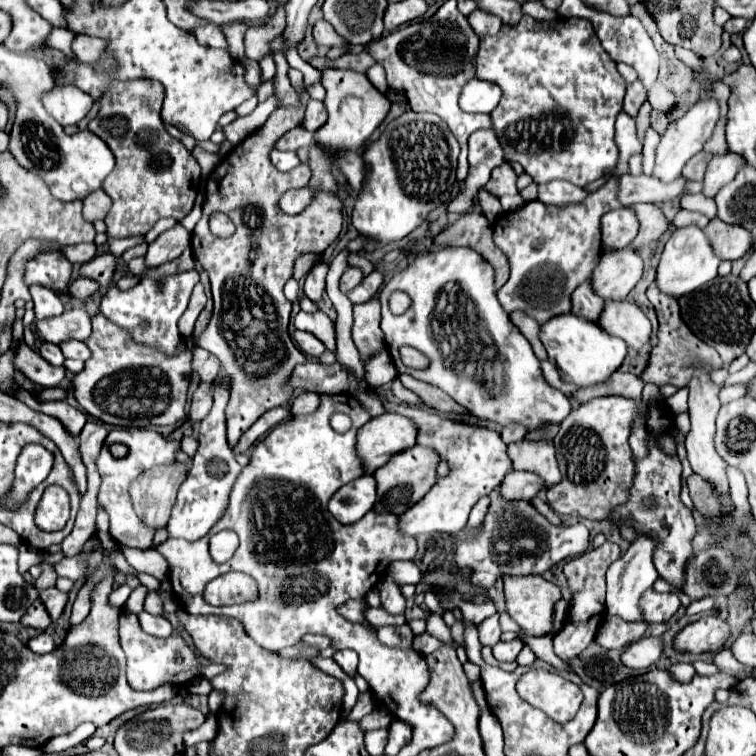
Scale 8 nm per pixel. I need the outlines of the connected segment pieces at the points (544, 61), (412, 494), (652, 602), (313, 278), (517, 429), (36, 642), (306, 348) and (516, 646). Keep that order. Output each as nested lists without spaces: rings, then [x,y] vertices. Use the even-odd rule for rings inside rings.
[[[525,15],[521,19],[519,25],[511,27],[511,25],[503,25],[501,31],[493,37],[483,37],[481,39],[481,47],[479,47],[479,55],[477,55],[477,79],[483,81],[493,81],[501,87],[503,97],[501,103],[493,109],[491,119],[493,119],[493,133],[497,135],[503,151],[505,151],[505,159],[507,161],[517,161],[523,165],[523,169],[533,177],[533,181],[537,185],[541,183],[549,183],[553,179],[565,179],[577,187],[587,187],[589,183],[593,183],[595,179],[603,177],[605,173],[611,173],[617,167],[619,161],[619,149],[615,145],[615,119],[619,115],[619,111],[623,109],[623,97],[625,97],[625,79],[619,75],[617,65],[609,59],[607,51],[599,45],[599,39],[593,31],[593,25],[585,19],[579,17],[571,17],[571,19],[563,19],[563,17],[555,17],[551,21],[535,21],[533,17]]]
[[[415,445],[393,455],[385,467],[379,467],[373,473],[377,479],[377,503],[373,509],[389,511],[393,515],[405,513],[413,503],[423,499],[423,495],[437,483],[437,467],[441,461],[441,455],[435,455],[435,451],[425,445]]]
[[[649,589],[649,593],[643,597],[645,599],[641,601],[641,609],[647,623],[663,623],[681,607],[681,601],[675,593],[655,593]]]
[[[319,261],[319,263],[315,263],[315,267],[309,271],[309,275],[305,279],[303,291],[313,303],[321,301],[321,297],[325,293],[325,275],[327,275],[327,271],[329,271],[329,265]]]
[[[509,423],[509,425],[505,425],[503,431],[501,431],[503,441],[505,441],[507,445],[509,445],[511,441],[519,441],[519,439],[523,439],[527,433],[529,433],[529,429],[527,429],[525,425],[519,425],[519,423]]]
[[[39,633],[37,637],[33,637],[29,641],[29,649],[33,653],[41,653],[41,655],[43,653],[51,653],[55,649],[55,641],[53,641],[53,637],[49,633]]]
[[[295,331],[293,333],[299,349],[309,355],[309,357],[321,357],[321,353],[325,351],[325,345],[313,335],[313,333],[307,333],[307,331]]]
[[[519,639],[515,641],[499,641],[495,647],[493,647],[493,655],[497,661],[515,661],[515,657],[519,655],[519,651],[523,649],[523,643]]]

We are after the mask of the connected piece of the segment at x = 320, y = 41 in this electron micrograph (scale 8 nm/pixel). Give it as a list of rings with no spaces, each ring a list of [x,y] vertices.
[[[317,21],[313,25],[313,37],[315,37],[317,45],[325,45],[325,47],[335,47],[335,45],[341,47],[341,45],[345,45],[345,41],[335,33],[331,23],[327,23],[327,21]]]

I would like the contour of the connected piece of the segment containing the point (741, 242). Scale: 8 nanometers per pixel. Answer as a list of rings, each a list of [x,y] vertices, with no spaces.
[[[713,219],[705,227],[705,235],[709,237],[713,251],[727,261],[737,261],[751,251],[753,235],[741,225],[727,225],[721,219]]]

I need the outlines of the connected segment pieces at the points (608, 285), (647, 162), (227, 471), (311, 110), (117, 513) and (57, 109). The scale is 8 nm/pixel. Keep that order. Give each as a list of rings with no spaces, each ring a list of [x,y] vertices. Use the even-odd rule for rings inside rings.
[[[629,247],[601,255],[593,271],[593,289],[603,299],[625,299],[643,277],[643,259]]]
[[[649,127],[644,139],[642,154],[643,154],[643,173],[645,175],[651,175],[653,167],[655,165],[655,149],[661,139],[661,136]]]
[[[221,371],[217,375],[213,385],[215,385],[215,389],[213,389],[215,403],[213,403],[211,413],[201,421],[199,449],[195,453],[191,471],[189,471],[187,479],[183,481],[183,485],[179,489],[177,503],[171,511],[171,519],[169,519],[169,525],[167,525],[169,537],[197,541],[203,535],[207,535],[211,531],[211,527],[229,509],[229,495],[231,495],[231,489],[233,489],[233,481],[237,481],[237,477],[241,475],[241,469],[243,469],[235,461],[235,453],[229,447],[229,441],[225,437],[225,405],[229,401],[229,383],[227,383],[225,371]]]
[[[309,101],[307,105],[307,111],[305,111],[305,121],[303,121],[303,127],[307,131],[317,131],[321,125],[325,125],[327,121],[327,111],[325,111],[325,105],[321,101]]]
[[[113,429],[107,439],[105,445],[97,457],[97,469],[101,476],[101,485],[99,489],[99,507],[103,507],[109,515],[109,533],[111,537],[125,547],[139,547],[139,549],[149,549],[153,545],[153,527],[145,527],[145,523],[141,523],[141,519],[137,519],[137,513],[133,511],[133,503],[129,499],[129,487],[133,483],[133,479],[137,479],[141,473],[145,473],[147,469],[155,467],[155,465],[173,465],[175,463],[175,453],[181,449],[181,441],[173,441],[163,437],[157,431],[151,429]],[[113,443],[123,443],[127,445],[129,453],[123,459],[115,459],[109,451],[109,447]]]
[[[55,87],[49,95],[43,97],[43,103],[45,103],[45,109],[63,125],[75,125],[79,123],[89,111],[91,111],[91,105],[93,105],[93,99],[79,91],[77,87]]]

